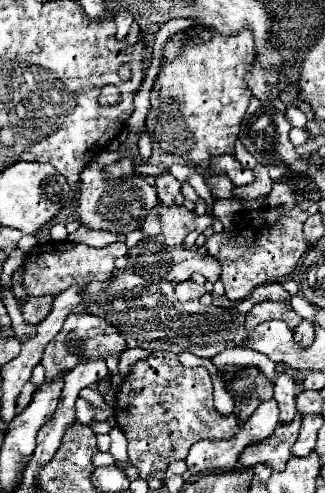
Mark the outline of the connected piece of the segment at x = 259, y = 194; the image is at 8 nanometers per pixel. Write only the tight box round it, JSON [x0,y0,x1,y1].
[234,164,272,200]

